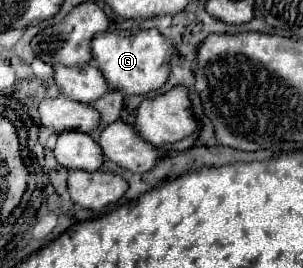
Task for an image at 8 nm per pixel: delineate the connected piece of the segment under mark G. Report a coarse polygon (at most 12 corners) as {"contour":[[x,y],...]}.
{"contour":[[158,29],[106,31],[92,55],[112,89],[158,91],[176,49]]}

